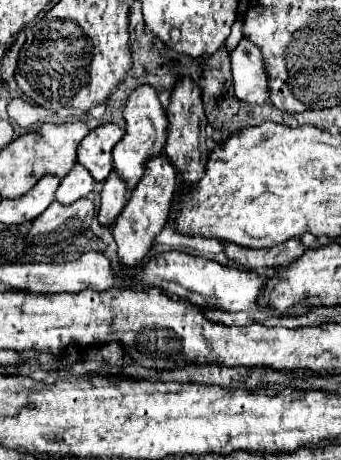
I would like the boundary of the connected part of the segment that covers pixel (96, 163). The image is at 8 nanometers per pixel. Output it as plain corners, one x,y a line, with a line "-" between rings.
105,123
93,129
83,143
79,143
77,159
79,163
95,177
95,181
107,179
109,171
113,169
111,151
115,143
125,135
125,131
115,123

